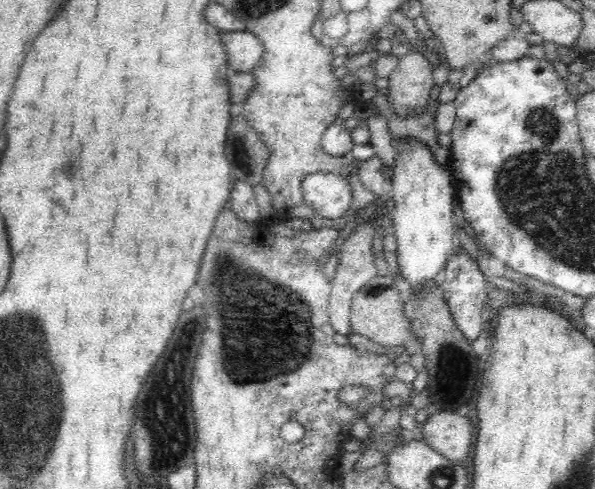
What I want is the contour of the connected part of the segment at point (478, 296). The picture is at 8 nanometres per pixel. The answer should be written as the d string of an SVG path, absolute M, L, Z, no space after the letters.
M461 249L459 253L457 253L452 259L448 259L445 268L443 270L443 274L440 277L439 285L441 286L441 291L443 293L443 301L447 303L447 307L449 307L449 311L451 311L451 316L457 325L457 328L461 330L465 338L471 342L473 342L478 336L479 332L483 330L487 325L487 323L492 322L483 322L482 313L485 309L484 305L487 302L487 290L486 290L486 281L483 273L479 269L479 265L477 261L473 261L469 254L465 249Z

